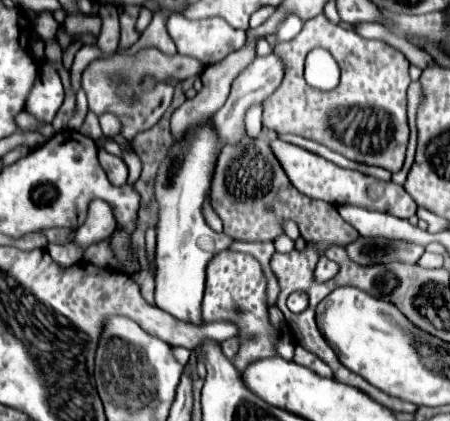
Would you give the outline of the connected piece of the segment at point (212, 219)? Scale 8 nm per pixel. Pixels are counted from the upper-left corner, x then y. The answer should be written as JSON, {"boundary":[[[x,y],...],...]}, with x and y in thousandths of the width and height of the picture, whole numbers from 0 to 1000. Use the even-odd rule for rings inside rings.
{"boundary":[[[464,466],[456,470],[456,485],[451,485],[451,513],[456,513],[456,527],[464,532],[464,542],[473,542],[478,551],[496,551],[496,537],[491,537],[491,518],[487,518],[487,513],[482,513],[482,504],[473,499]]]}

